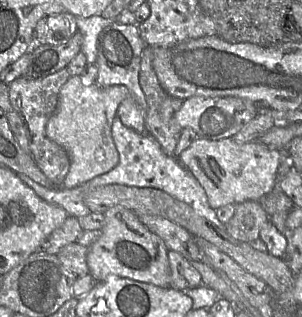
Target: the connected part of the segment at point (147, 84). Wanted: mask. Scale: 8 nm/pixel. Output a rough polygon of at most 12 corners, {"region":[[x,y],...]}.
{"region":[[153,49],[140,57],[145,127],[174,156],[181,128],[174,114],[183,100],[160,85]]}

